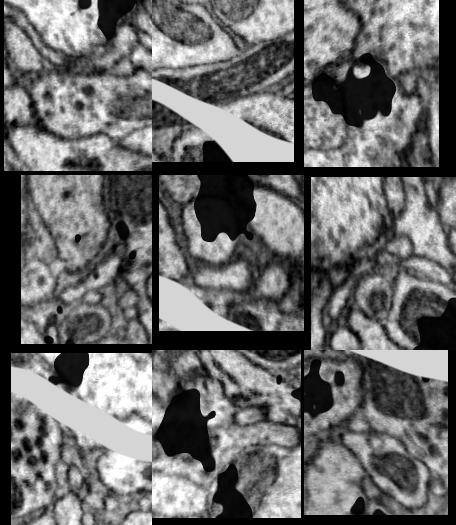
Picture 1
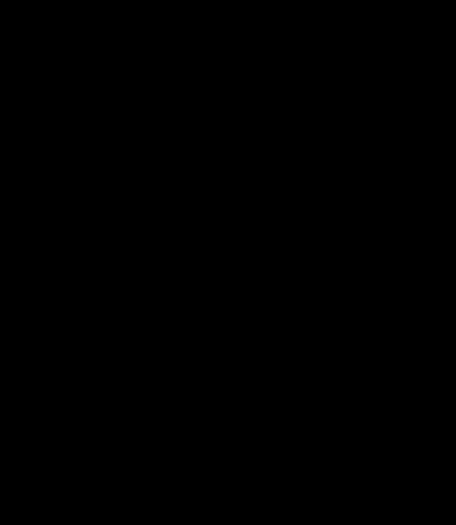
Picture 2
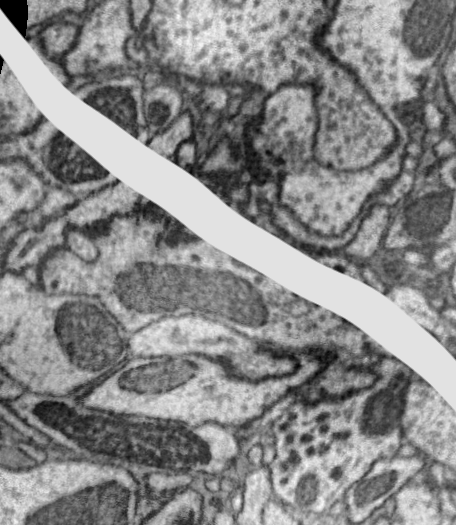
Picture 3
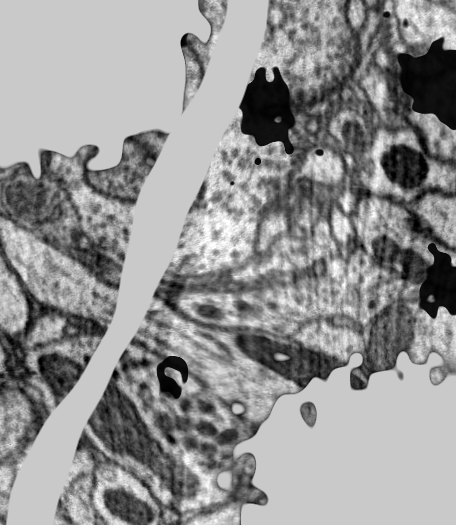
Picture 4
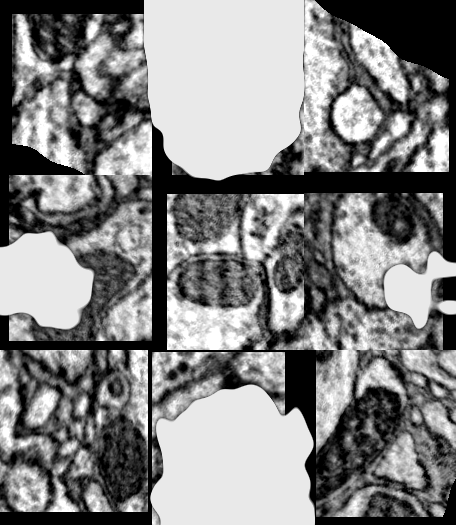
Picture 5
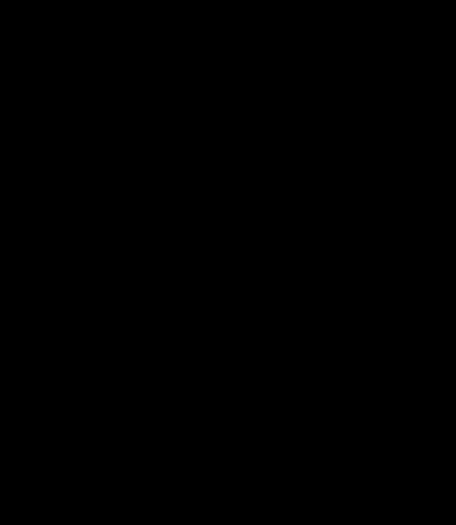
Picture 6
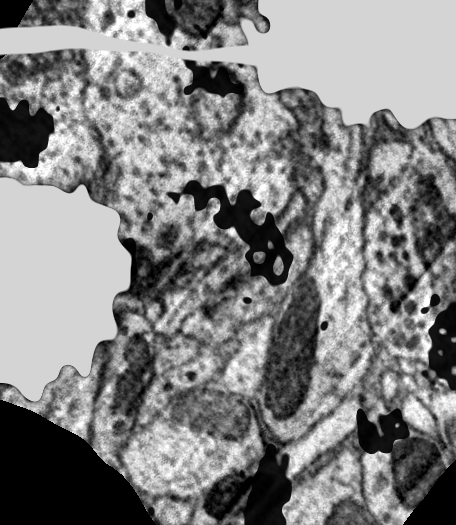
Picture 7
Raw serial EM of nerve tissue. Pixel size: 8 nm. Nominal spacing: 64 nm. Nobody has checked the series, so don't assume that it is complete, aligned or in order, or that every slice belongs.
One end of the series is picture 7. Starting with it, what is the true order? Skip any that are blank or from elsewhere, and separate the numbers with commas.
7, 4, 1, 3, 5

